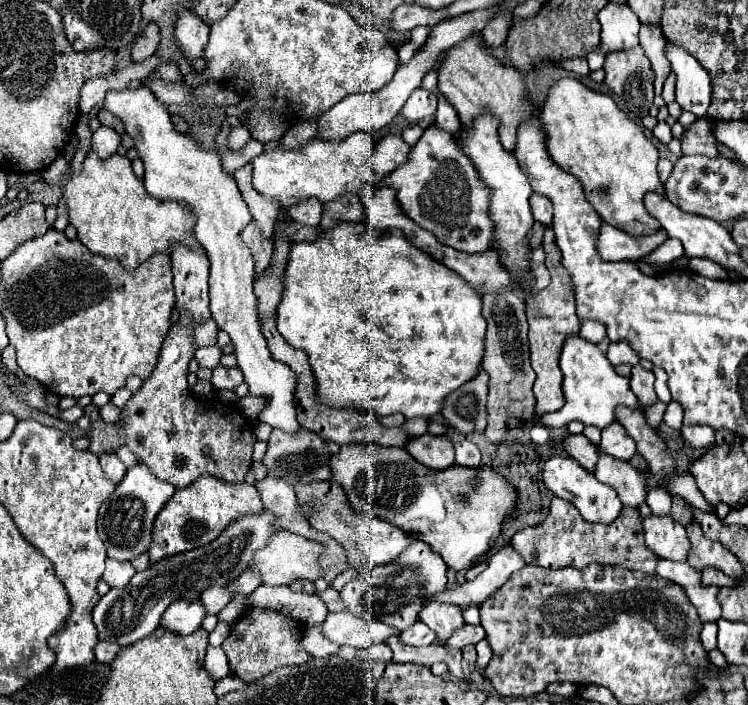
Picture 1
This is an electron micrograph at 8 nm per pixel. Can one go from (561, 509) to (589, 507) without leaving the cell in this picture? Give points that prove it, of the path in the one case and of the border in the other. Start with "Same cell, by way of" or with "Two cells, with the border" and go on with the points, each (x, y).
Two cells, with the border (554, 497), (571, 502), (579, 510), (580, 515), (592, 523), (611, 524), (613, 520), (617, 519), (617, 516), (619, 516), (624, 507)

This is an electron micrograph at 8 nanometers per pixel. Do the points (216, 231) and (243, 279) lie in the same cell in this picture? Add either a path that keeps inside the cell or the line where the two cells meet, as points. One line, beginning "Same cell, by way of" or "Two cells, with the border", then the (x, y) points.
Same cell, by way of (237, 251)

